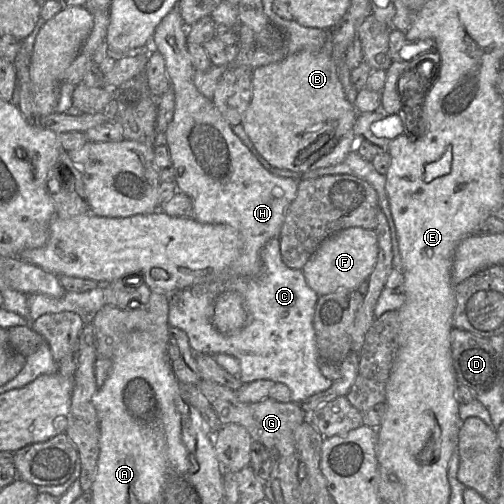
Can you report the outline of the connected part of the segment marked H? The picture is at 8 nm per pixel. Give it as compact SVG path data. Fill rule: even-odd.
M177 7L158 24L151 39L151 46L164 57L166 72L175 93L174 114L165 132L165 138L178 192L183 192L191 199L195 220L206 224L227 224L240 234L242 248L231 264L231 276L256 276L261 271L260 251L270 239L279 237L288 208L297 196L299 181L277 176L265 169L233 132L212 100L198 91L194 84L196 69L187 50L187 27Z

